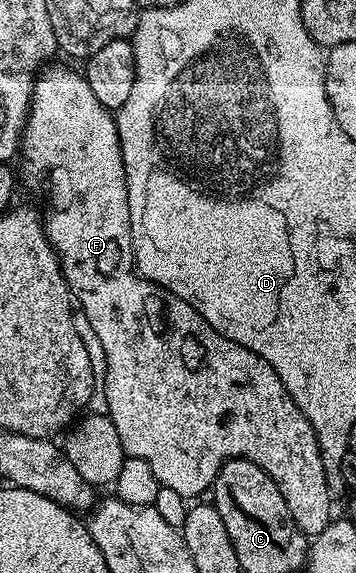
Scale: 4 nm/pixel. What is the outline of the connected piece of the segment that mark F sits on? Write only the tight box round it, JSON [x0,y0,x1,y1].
[20,64,331,531]

